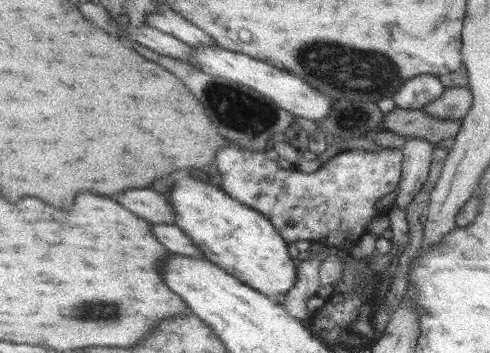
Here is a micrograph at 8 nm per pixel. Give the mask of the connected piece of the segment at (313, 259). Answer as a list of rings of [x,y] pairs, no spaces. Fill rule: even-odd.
[[[312,251],[311,257],[295,261],[295,282],[285,293],[282,307],[297,320],[308,318],[307,301],[315,298],[319,289],[319,267],[322,253]]]

